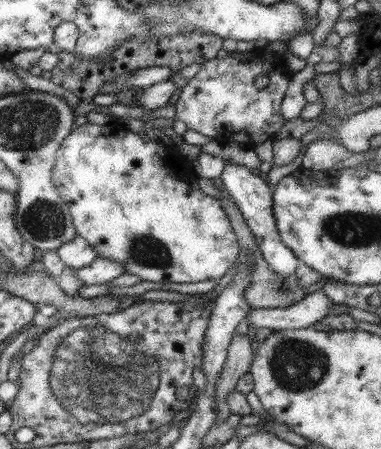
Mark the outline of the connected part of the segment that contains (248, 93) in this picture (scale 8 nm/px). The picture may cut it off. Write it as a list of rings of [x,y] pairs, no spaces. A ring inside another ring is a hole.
[[[259,45],[247,52],[230,52],[225,58],[213,58],[201,63],[195,73],[180,90],[174,102],[174,120],[181,121],[189,130],[211,138],[221,146],[240,145],[252,148],[261,144],[283,126],[285,120],[280,112],[280,104],[289,85],[291,72],[283,63],[282,56],[264,57]],[[265,76],[267,85],[261,89],[255,87],[255,78]]]

